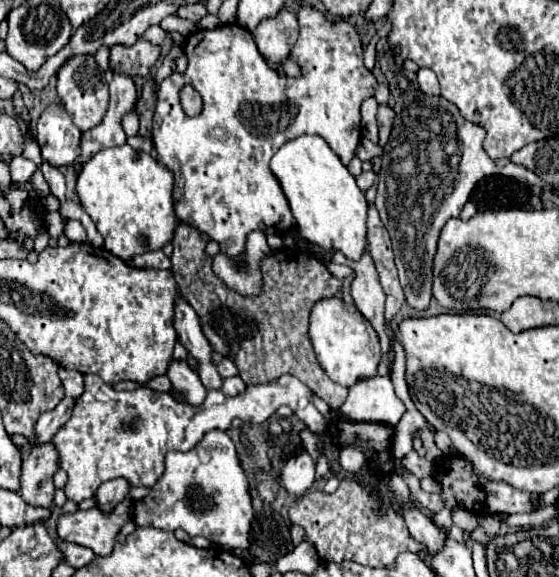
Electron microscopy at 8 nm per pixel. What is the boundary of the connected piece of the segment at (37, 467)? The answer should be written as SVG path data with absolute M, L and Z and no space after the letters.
M48 441L46 445L34 445L22 463L20 477L22 499L34 507L50 507L56 491L52 483L56 471L58 471L58 451L54 449L54 443Z

